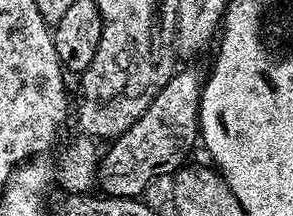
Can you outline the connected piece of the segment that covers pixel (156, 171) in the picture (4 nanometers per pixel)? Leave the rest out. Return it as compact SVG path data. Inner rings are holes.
M177 69L136 123L111 141L96 175L97 187L103 195L137 199L152 180L171 177L187 163L200 138L199 102L203 83L204 74L198 69Z

